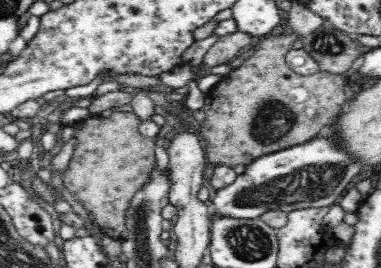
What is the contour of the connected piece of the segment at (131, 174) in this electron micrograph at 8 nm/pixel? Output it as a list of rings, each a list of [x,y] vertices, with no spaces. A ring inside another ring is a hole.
[[[114,110],[108,118],[89,116],[74,124],[76,143],[68,169],[64,172],[63,184],[87,211],[101,231],[116,240],[128,237],[124,213],[138,189],[149,181],[156,166],[154,157],[155,139],[140,133],[141,118],[134,112]]]

